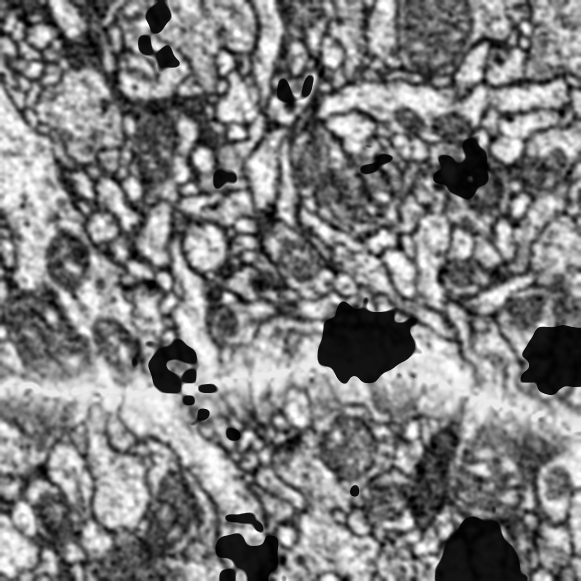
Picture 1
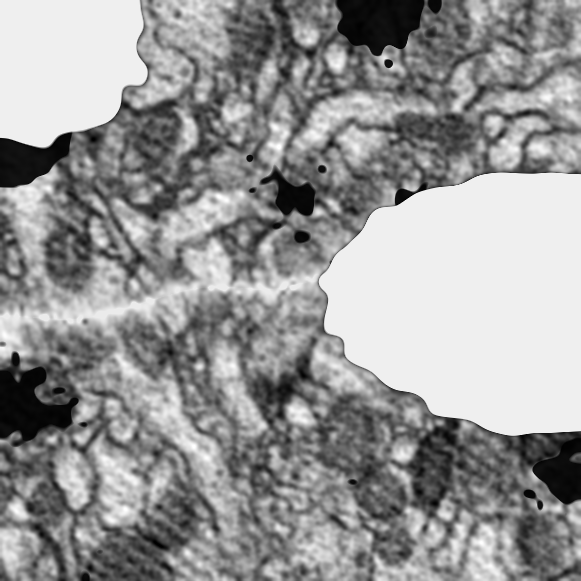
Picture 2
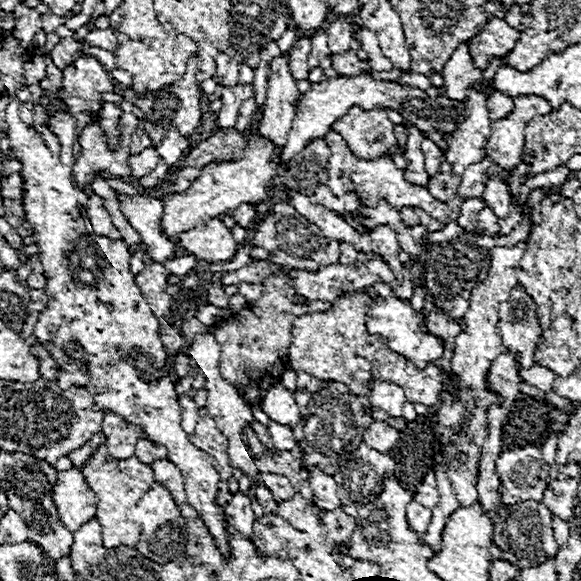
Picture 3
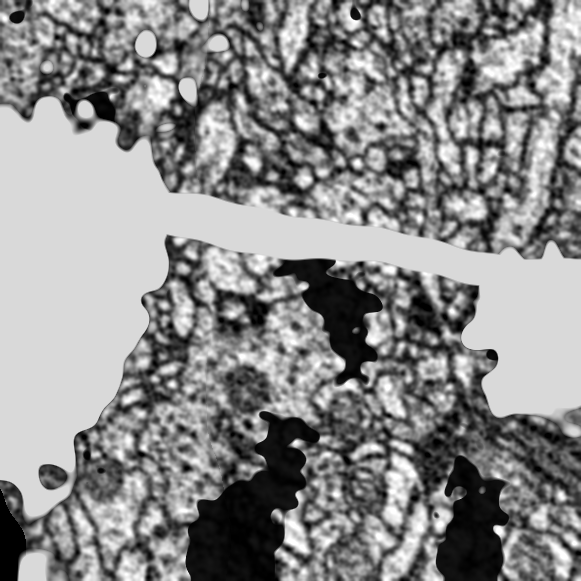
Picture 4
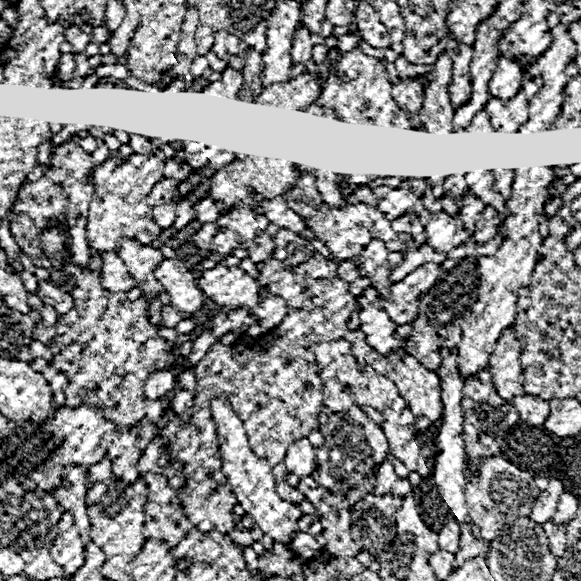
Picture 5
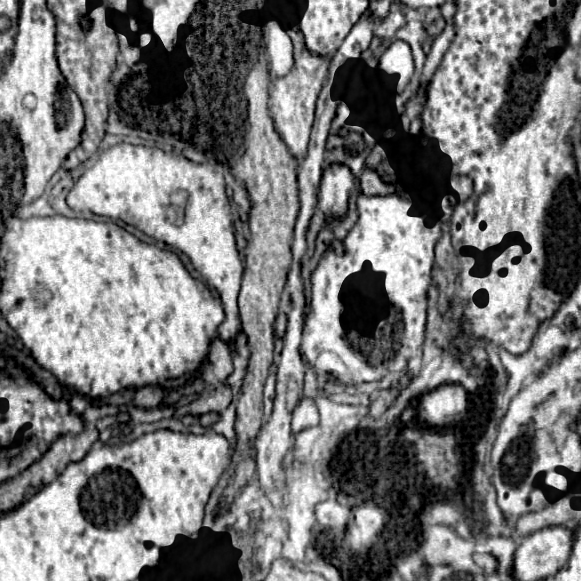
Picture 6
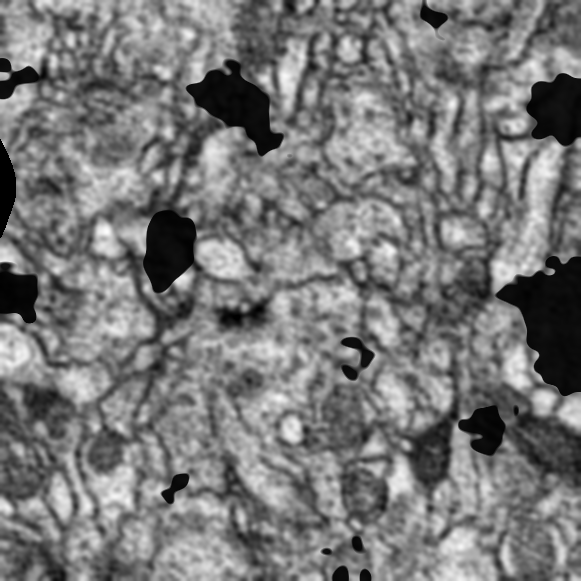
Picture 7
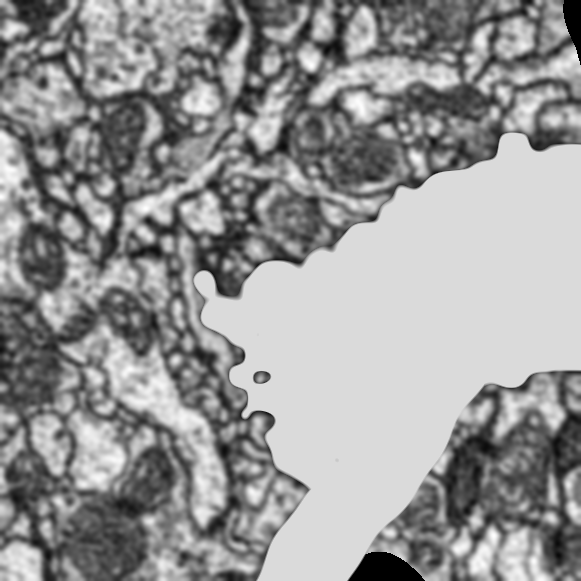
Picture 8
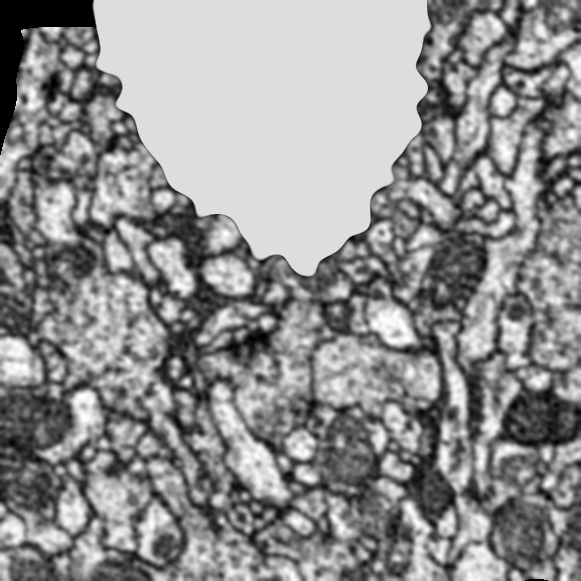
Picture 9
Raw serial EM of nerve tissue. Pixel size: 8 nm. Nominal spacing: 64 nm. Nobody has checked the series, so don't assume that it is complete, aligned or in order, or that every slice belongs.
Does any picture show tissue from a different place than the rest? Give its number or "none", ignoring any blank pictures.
6

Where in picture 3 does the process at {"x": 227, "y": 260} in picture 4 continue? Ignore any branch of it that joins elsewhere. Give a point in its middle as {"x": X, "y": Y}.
{"x": 213, "y": 243}

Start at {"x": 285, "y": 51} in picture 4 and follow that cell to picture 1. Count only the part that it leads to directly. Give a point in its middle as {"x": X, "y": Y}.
{"x": 263, "y": 170}

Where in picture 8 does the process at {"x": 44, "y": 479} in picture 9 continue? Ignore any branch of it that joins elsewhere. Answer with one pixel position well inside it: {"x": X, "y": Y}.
{"x": 27, "y": 476}

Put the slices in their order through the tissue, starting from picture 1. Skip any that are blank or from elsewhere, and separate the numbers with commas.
1, 8, 2, 3, 9, 5, 7, 4

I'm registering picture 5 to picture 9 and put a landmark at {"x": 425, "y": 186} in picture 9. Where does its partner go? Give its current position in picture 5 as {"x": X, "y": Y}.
{"x": 422, "y": 208}

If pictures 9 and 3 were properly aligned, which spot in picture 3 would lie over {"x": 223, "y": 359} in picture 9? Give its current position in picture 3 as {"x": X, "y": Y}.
{"x": 205, "y": 325}

